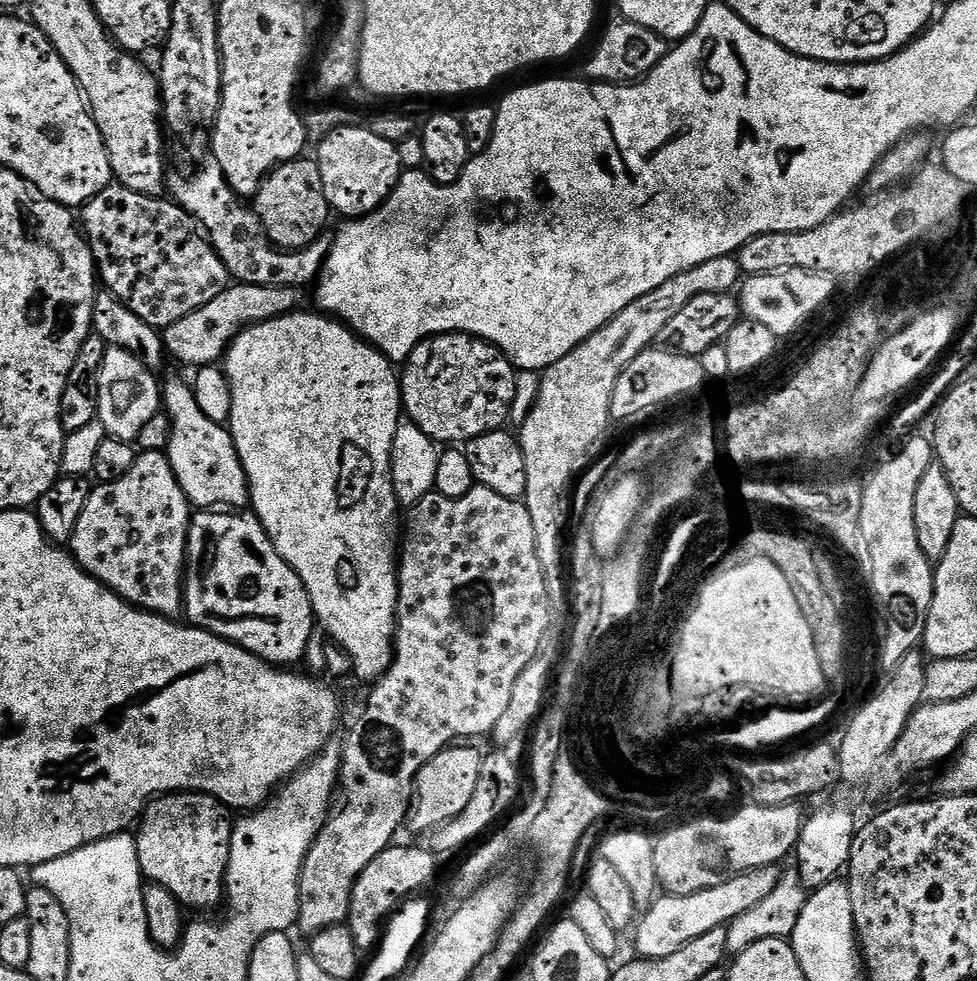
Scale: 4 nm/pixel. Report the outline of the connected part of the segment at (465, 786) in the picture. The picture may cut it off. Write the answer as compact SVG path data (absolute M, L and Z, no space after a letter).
M443 748L416 776L414 785L414 820L420 828L435 830L443 824L450 823L462 814L470 802L477 785L482 763L482 752L478 749Z

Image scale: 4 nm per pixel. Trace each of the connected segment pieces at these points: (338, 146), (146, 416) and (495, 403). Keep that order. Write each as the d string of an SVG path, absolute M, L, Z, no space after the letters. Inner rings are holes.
M360 127L340 128L321 142L314 153L316 165L322 170L322 190L329 209L343 218L359 218L379 210L402 175L399 147L378 138L371 127Z
M111 346L105 347L104 361L102 362L102 370L98 374L98 418L104 424L104 430L107 435L118 438L119 440L126 440L129 442L139 441L142 434L142 426L146 426L146 422L150 422L150 418L154 418L154 414L162 411L162 384L161 381L156 381L157 377L147 366L137 358L132 352L126 351L124 348L114 348Z
M446 332L443 336L430 336L427 340L421 340L420 345L409 354L407 360L403 361L402 375L400 376L400 399L402 401L402 408L406 413L407 419L416 424L418 430L422 430L422 434L426 434L430 439L436 441L437 445L463 446L469 440L478 438L487 432L499 432L509 423L509 416L515 396L517 373L517 369L513 368L512 363L498 351L494 344L489 344L488 341L482 340L478 336L469 336L467 332Z

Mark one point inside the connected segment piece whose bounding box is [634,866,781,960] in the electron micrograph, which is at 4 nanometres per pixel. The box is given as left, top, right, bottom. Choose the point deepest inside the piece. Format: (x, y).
(670, 921)

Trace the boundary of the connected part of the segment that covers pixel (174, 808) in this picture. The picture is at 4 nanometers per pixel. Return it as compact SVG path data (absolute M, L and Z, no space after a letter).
M202 792L157 795L144 809L138 821L140 837L134 840L143 879L166 886L188 910L212 908L219 900L221 903L226 896L224 879L234 827L227 814L225 805Z

